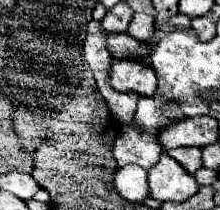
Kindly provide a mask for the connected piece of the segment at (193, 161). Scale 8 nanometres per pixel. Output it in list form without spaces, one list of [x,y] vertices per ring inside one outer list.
[[[198,147],[168,149],[168,155],[172,155],[190,175],[202,167],[202,149],[198,149]]]

